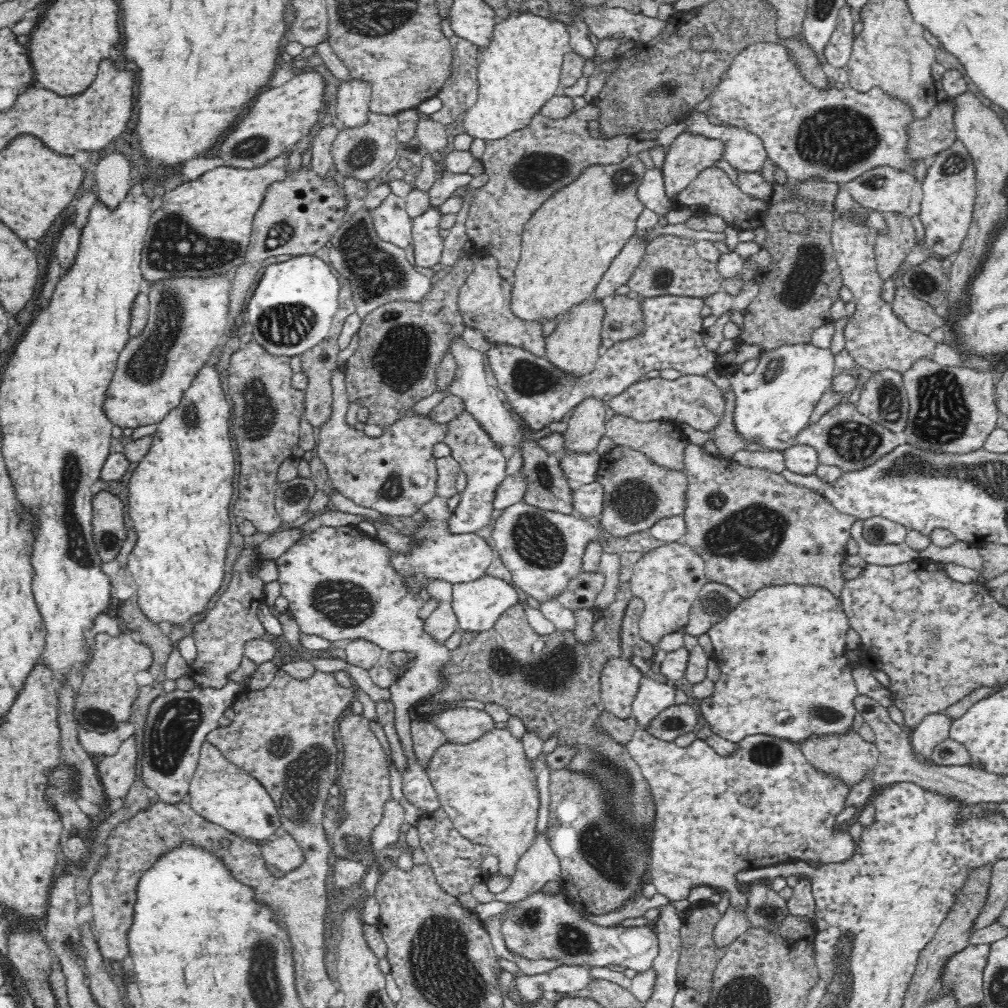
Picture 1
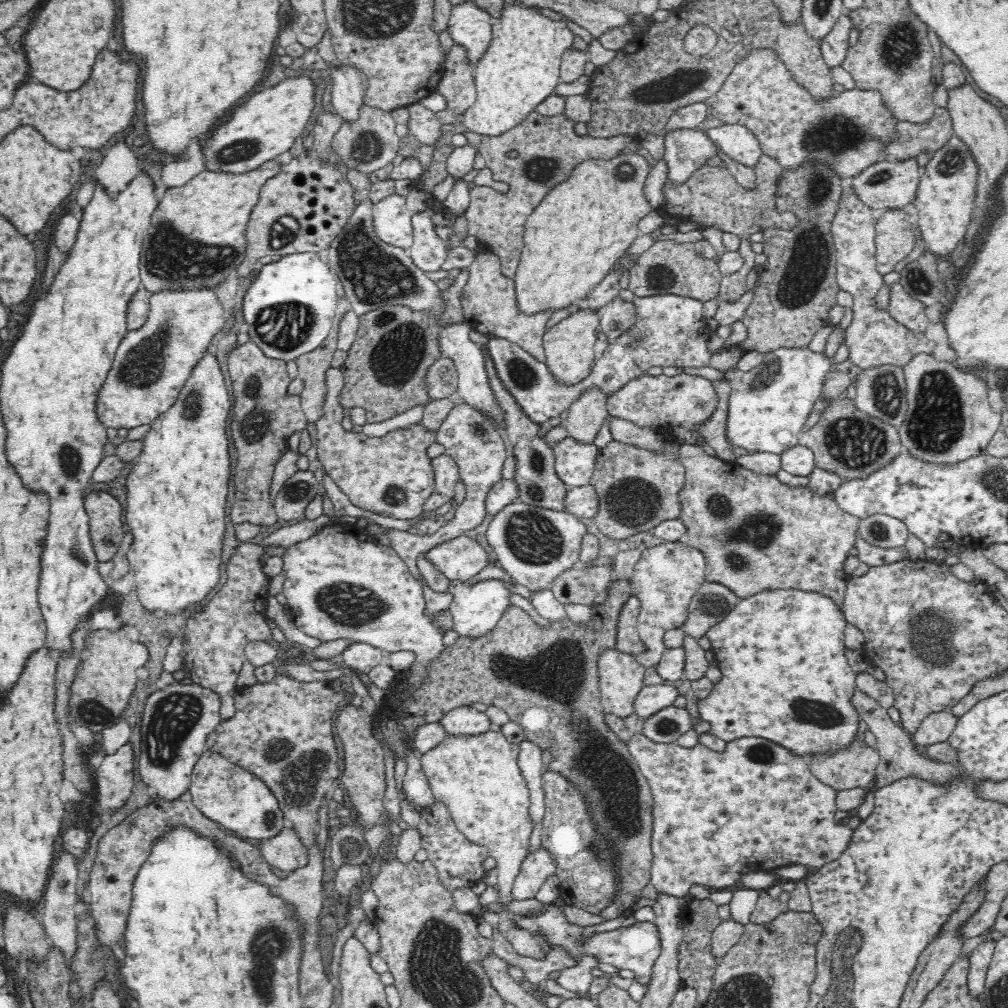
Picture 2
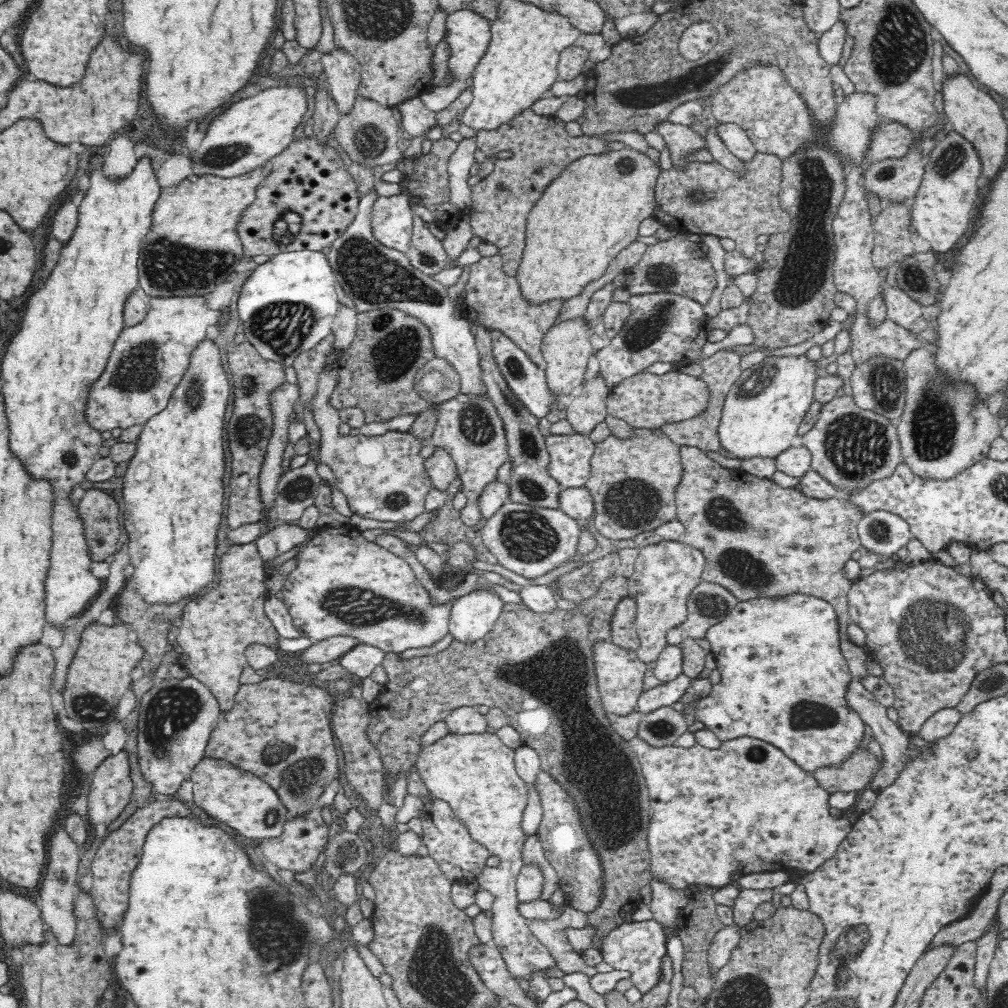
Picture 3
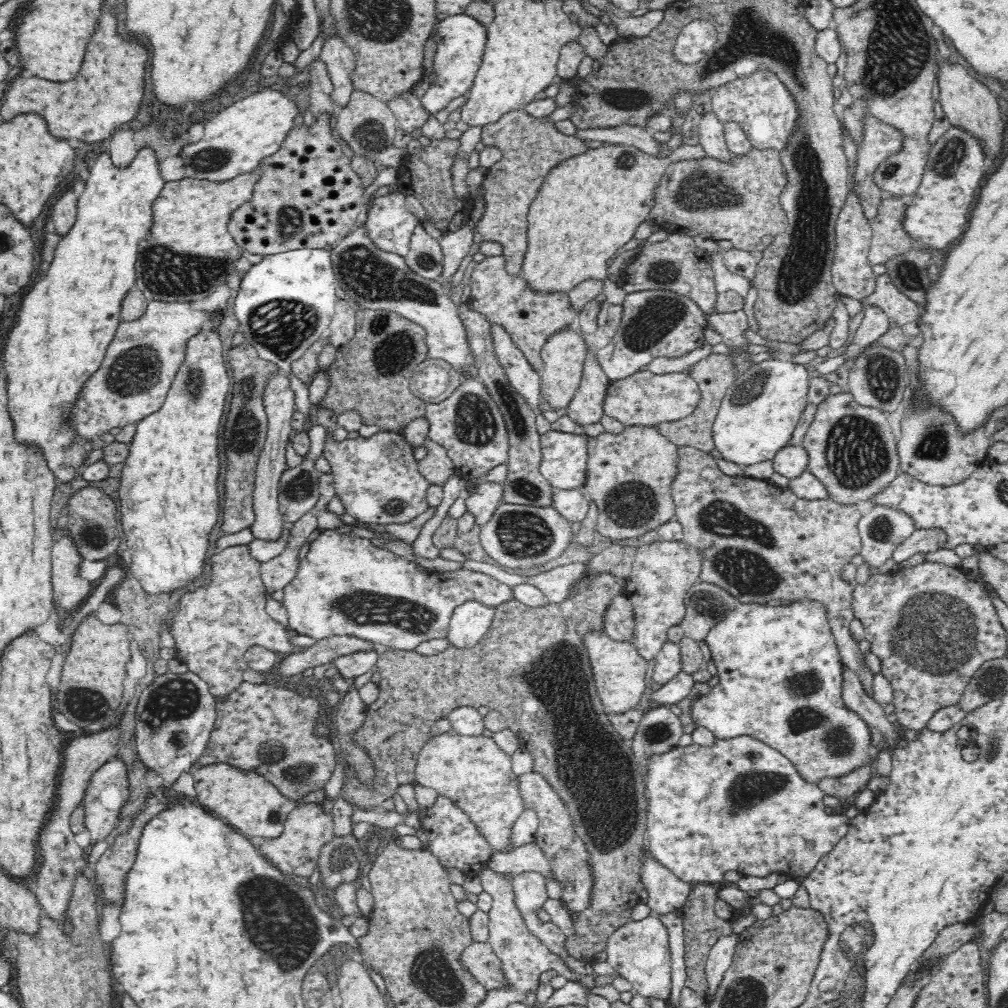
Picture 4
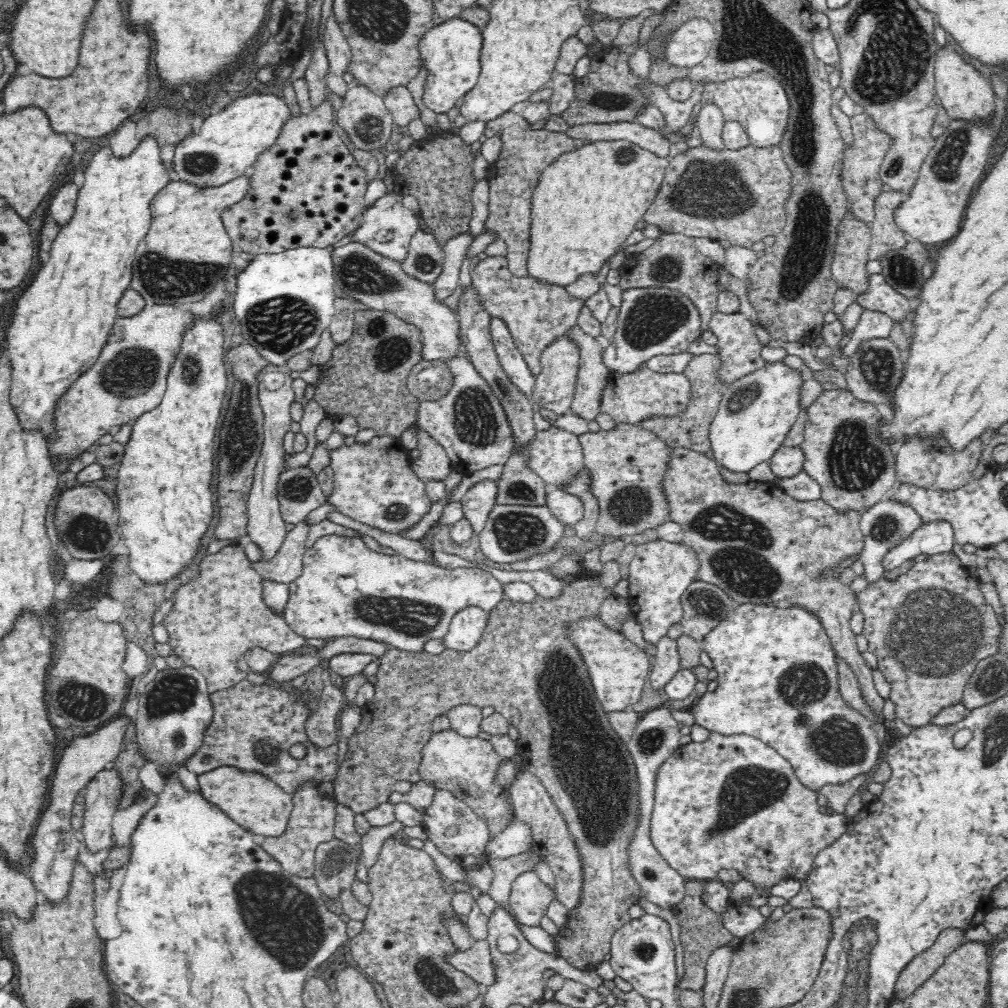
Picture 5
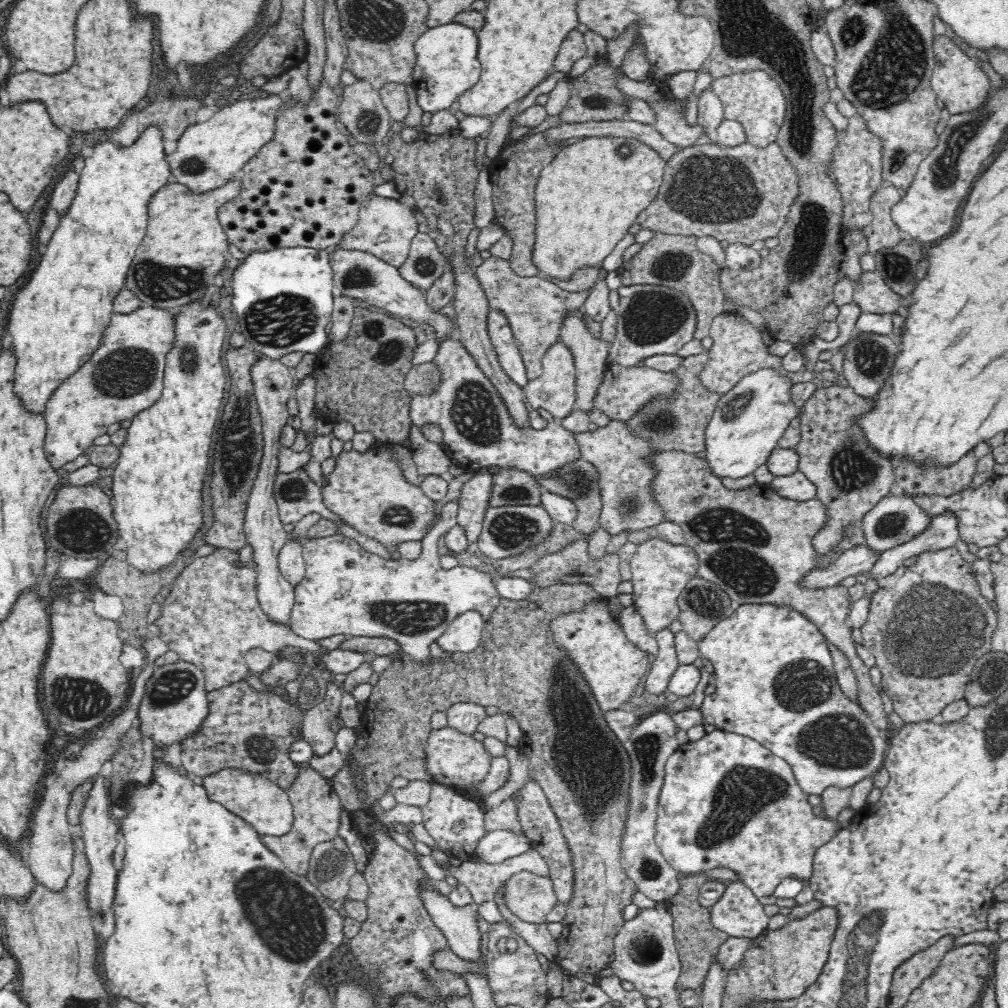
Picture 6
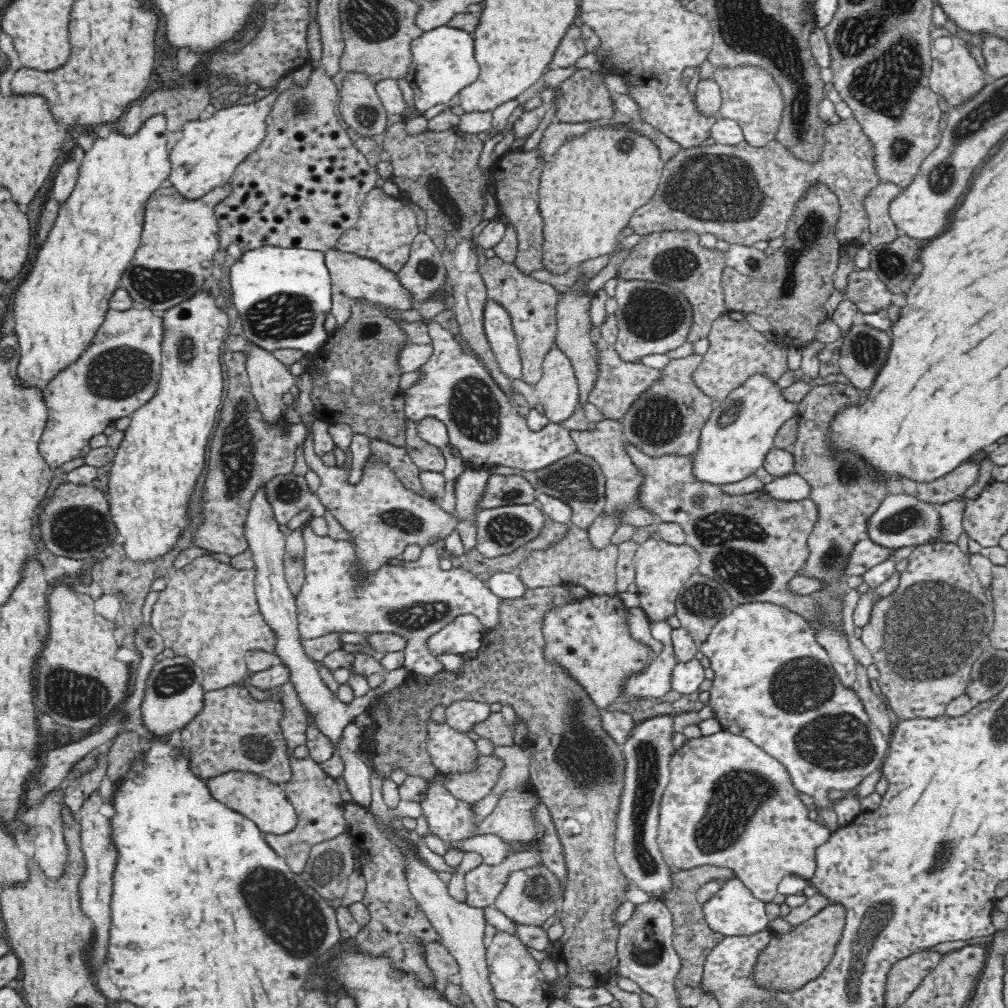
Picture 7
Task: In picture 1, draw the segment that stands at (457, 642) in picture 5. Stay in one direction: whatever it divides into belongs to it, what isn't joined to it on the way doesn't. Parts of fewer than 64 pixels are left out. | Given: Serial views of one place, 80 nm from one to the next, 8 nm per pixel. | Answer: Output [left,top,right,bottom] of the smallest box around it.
[452,575,520,632]

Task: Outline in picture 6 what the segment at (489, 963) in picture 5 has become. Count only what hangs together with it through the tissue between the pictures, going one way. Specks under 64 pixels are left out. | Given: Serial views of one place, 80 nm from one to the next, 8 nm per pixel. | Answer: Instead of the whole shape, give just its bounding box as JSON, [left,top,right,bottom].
[434,932,489,980]

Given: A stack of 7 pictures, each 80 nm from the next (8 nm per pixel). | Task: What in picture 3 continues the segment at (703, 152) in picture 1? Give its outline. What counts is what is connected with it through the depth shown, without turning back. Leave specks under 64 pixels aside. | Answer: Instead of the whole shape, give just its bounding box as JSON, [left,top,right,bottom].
[656,119,708,172]

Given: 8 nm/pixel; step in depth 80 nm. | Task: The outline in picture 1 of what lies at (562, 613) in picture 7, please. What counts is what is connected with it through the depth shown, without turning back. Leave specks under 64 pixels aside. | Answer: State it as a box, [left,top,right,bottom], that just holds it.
[601,657,643,720]

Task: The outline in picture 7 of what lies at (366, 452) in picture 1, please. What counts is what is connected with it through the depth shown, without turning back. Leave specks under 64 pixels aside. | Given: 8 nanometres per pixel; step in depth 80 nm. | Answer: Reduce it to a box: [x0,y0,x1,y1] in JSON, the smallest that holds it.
[303,448,457,569]

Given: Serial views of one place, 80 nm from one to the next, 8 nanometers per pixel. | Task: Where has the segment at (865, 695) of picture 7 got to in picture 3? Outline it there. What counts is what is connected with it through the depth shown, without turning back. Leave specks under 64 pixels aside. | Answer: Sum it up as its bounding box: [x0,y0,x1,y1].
[675,446,869,679]

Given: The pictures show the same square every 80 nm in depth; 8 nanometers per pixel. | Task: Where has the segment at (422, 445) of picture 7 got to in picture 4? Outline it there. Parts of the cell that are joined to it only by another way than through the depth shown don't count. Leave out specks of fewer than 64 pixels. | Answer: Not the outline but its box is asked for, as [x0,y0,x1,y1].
[418,439,457,486]

